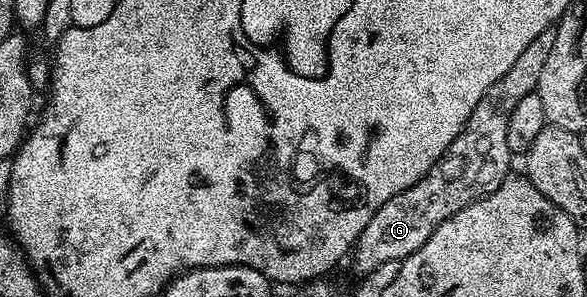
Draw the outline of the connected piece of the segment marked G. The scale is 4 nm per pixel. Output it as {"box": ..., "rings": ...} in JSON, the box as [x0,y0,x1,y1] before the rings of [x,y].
{"box":[353,28,554,274],"rings":[[[554,28],[537,35],[537,39],[521,51],[517,63],[513,63],[513,67],[509,67],[509,71],[505,71],[505,75],[501,75],[501,79],[497,79],[485,95],[481,95],[481,103],[473,107],[473,115],[469,115],[461,135],[453,139],[445,155],[441,155],[441,159],[437,159],[432,169],[417,179],[413,187],[405,187],[401,195],[393,195],[393,199],[389,199],[389,203],[382,205],[377,215],[365,223],[365,231],[361,231],[353,246],[357,274],[369,273],[381,267],[381,263],[403,262],[427,242],[429,235],[433,235],[445,219],[501,187],[503,180],[512,172],[513,154],[509,143],[505,143],[509,115],[513,115],[517,102],[524,95],[538,90],[541,71],[549,59],[549,51],[553,51],[554,38]]]}

